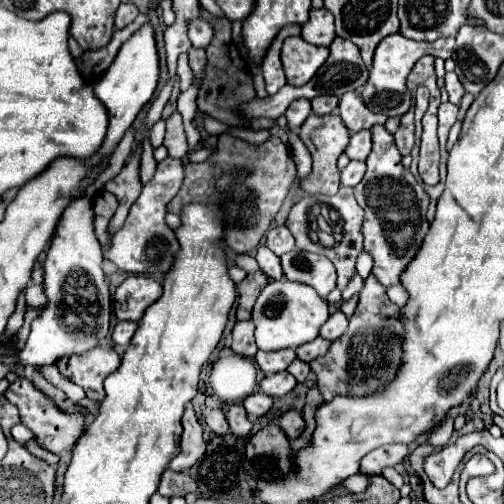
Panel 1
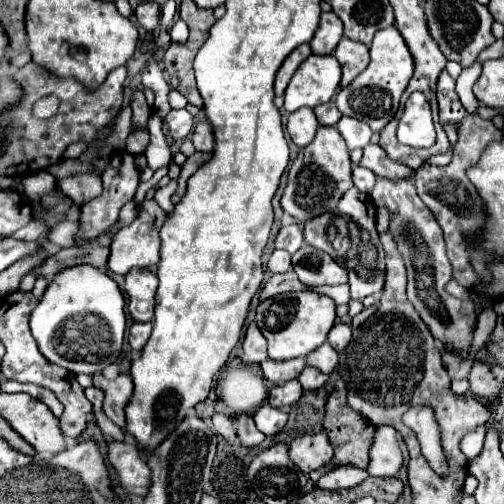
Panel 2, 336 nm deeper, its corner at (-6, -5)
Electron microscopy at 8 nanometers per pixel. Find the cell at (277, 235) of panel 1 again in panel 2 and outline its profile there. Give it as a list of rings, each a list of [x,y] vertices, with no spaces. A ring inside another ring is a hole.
[[[284,225],[276,237],[276,249],[284,249],[294,255],[302,247],[302,229],[298,225]]]

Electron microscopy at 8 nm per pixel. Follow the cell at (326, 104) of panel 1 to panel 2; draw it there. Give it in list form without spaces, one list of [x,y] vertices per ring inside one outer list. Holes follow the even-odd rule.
[[[332,99],[330,103],[322,103],[322,107],[316,107],[314,113],[316,113],[320,125],[336,125],[338,119],[342,117],[342,113],[338,111],[334,99]]]

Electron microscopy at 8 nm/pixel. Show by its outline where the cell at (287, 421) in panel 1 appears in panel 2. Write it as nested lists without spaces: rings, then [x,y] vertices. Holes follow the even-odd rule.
[[[312,433],[296,437],[290,443],[290,459],[296,463],[302,473],[310,473],[314,469],[324,467],[332,461],[332,447],[324,433]]]

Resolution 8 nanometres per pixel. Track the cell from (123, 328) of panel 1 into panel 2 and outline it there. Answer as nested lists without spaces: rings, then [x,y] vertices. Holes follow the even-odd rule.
[[[132,323],[130,327],[130,337],[128,337],[128,343],[134,351],[140,351],[148,337],[150,337],[150,331],[152,331],[152,323]]]

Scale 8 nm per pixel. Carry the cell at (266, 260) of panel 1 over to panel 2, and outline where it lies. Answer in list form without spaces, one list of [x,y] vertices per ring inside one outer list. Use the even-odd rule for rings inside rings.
[[[276,249],[276,251],[270,255],[270,259],[268,259],[268,269],[270,269],[272,273],[286,273],[286,271],[290,271],[290,269],[292,269],[290,253]]]

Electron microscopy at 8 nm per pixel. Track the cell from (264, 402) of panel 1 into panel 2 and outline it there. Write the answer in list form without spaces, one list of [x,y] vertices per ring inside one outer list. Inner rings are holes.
[[[262,405],[256,413],[254,413],[254,423],[256,427],[264,433],[264,435],[276,435],[278,431],[282,431],[282,427],[288,421],[288,413],[270,405]]]

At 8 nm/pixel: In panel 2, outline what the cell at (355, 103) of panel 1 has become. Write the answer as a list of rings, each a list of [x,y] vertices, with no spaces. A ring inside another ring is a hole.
[[[342,117],[338,121],[336,129],[344,137],[344,141],[346,141],[346,145],[348,145],[350,151],[364,149],[370,143],[370,137],[372,137],[372,129],[366,123],[354,119],[354,117]]]

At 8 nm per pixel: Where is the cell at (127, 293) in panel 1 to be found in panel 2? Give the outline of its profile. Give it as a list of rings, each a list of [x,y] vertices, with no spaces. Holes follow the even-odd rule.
[[[132,269],[126,275],[126,293],[128,293],[128,311],[134,321],[152,321],[154,319],[154,295],[158,287],[158,277],[148,269]]]

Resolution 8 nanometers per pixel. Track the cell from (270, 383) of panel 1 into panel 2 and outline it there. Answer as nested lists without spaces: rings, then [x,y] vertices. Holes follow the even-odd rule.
[[[294,379],[294,381],[286,381],[282,385],[274,385],[268,393],[268,403],[272,407],[286,409],[292,403],[296,403],[300,399],[300,395],[302,395],[302,385]]]

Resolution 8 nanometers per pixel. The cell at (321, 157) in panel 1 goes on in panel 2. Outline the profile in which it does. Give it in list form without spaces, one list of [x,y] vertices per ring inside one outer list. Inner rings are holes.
[[[318,127],[314,141],[306,145],[294,159],[288,173],[288,185],[282,193],[280,203],[282,203],[282,209],[294,219],[308,221],[320,213],[334,211],[334,207],[338,205],[338,199],[350,187],[352,187],[350,153],[342,135],[336,131],[336,127]]]

